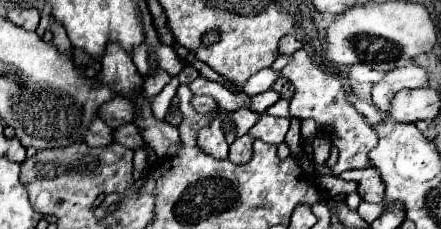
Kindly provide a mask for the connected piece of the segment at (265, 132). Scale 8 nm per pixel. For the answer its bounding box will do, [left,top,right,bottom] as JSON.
[249,117,289,145]

